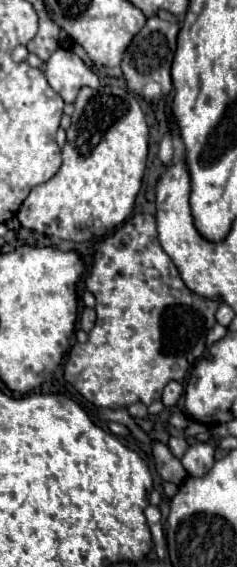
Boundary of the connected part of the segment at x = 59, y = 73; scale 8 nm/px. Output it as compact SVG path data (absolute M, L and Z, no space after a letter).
M59 48L55 50L55 54L47 60L47 64L43 66L43 62L29 54L27 62L31 66L37 66L45 72L47 82L51 84L51 88L63 98L65 104L73 104L79 90L83 86L91 86L91 88L99 88L101 80L99 76L93 72L91 66L87 66L79 56L75 56L69 48Z

